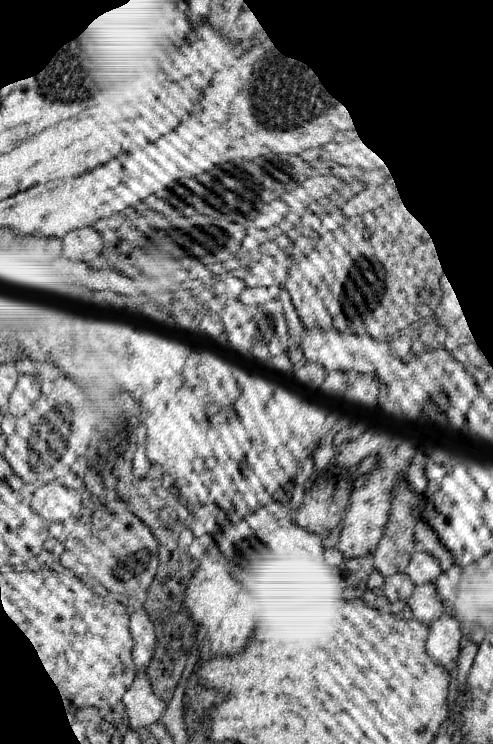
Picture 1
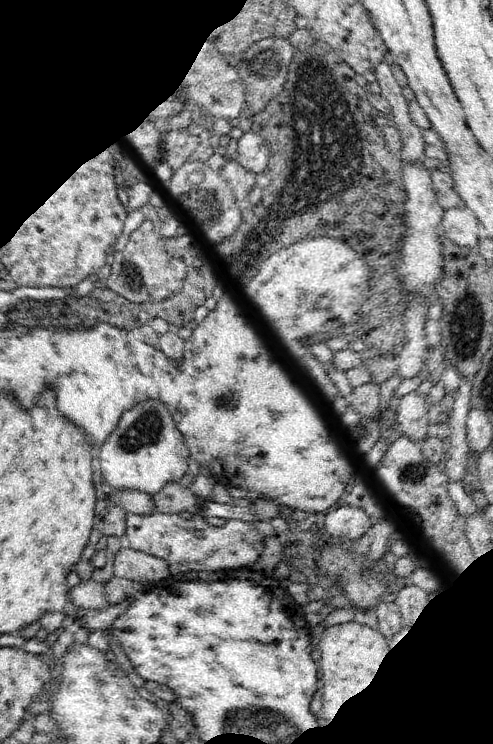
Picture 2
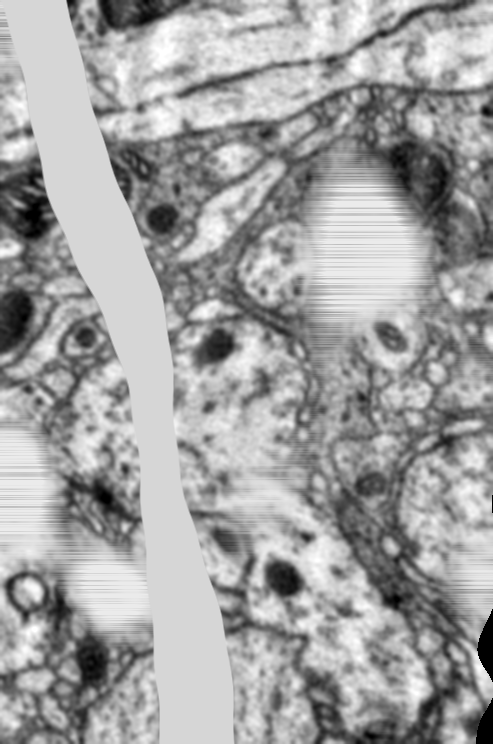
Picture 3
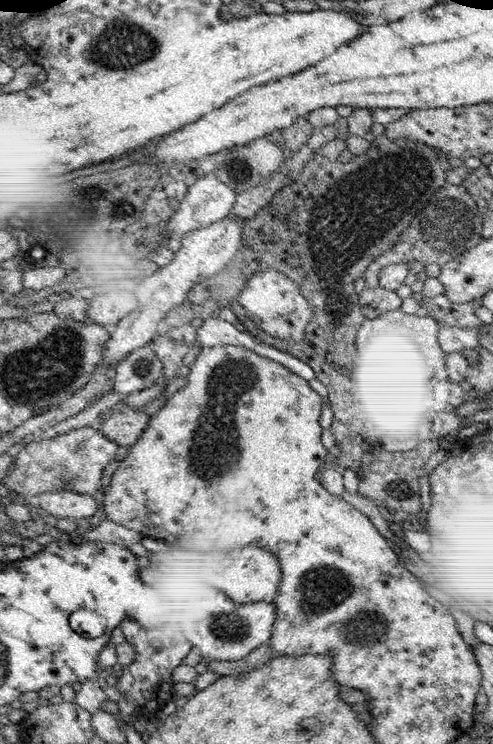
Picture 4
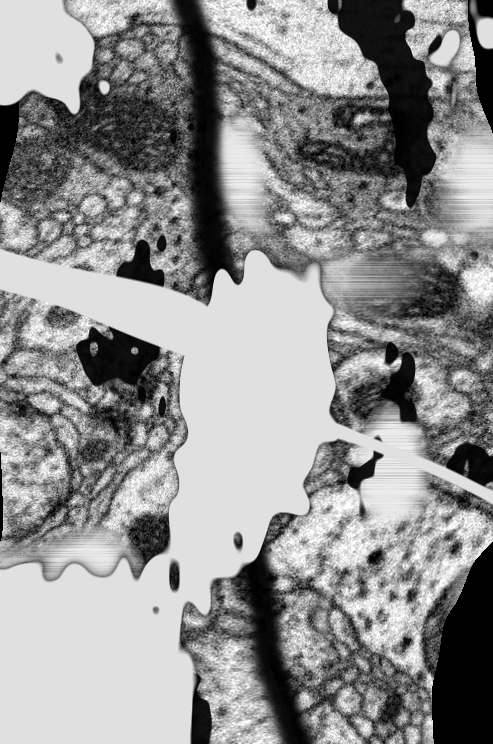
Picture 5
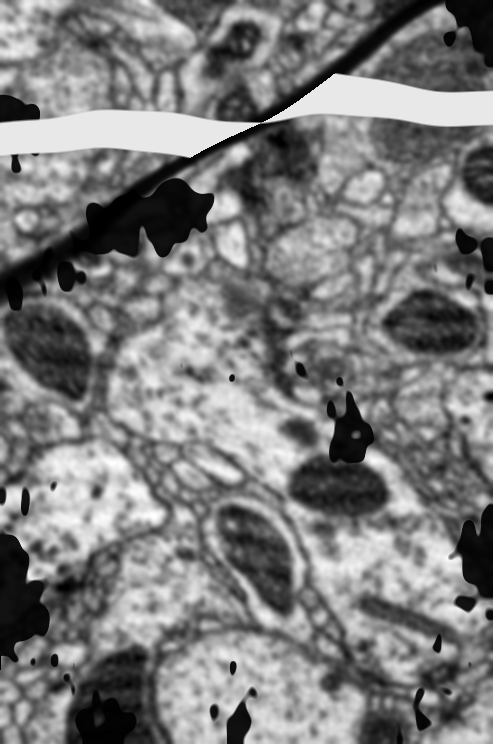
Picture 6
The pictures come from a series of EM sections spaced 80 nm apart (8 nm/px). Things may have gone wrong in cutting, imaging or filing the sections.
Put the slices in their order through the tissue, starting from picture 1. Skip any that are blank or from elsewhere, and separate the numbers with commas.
1, 2, 3, 4, 5, 6

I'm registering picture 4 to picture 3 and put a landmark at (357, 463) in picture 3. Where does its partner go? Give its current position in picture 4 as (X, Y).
(382, 469)

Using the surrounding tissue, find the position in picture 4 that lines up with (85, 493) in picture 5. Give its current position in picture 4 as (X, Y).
(415, 535)

